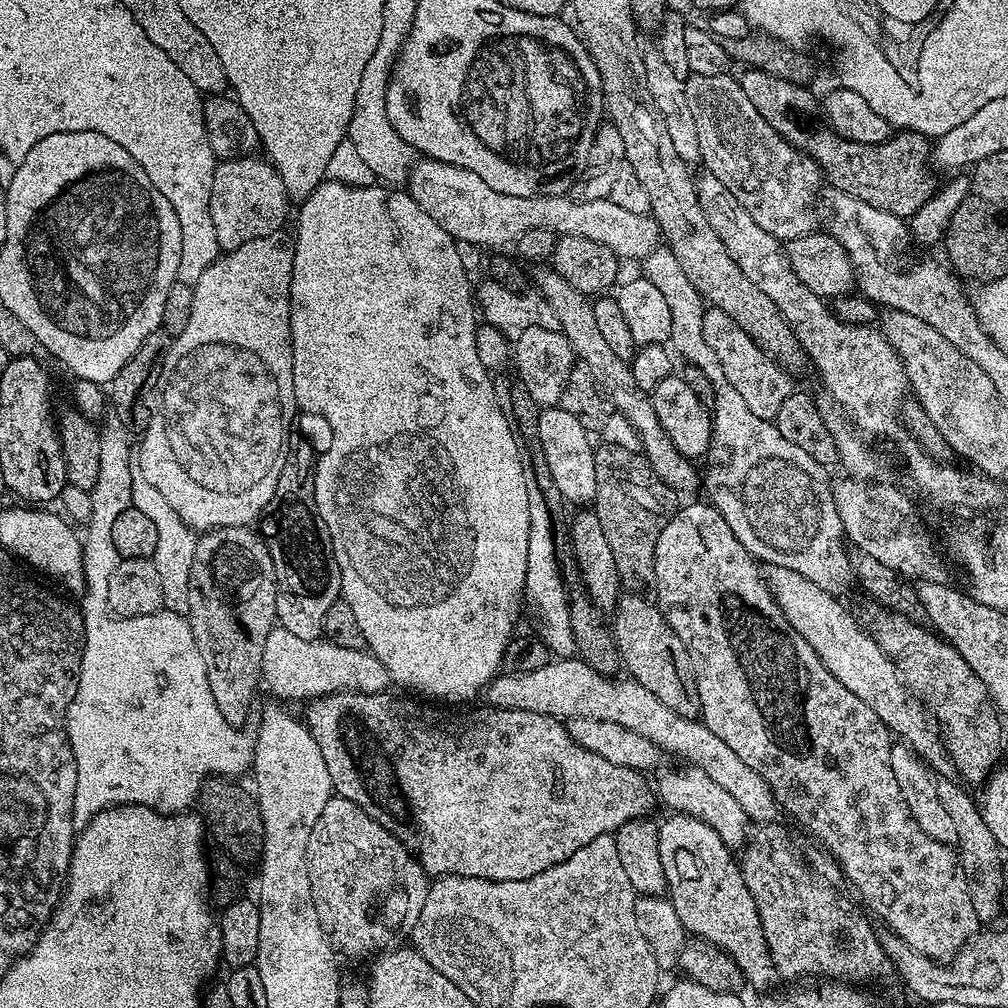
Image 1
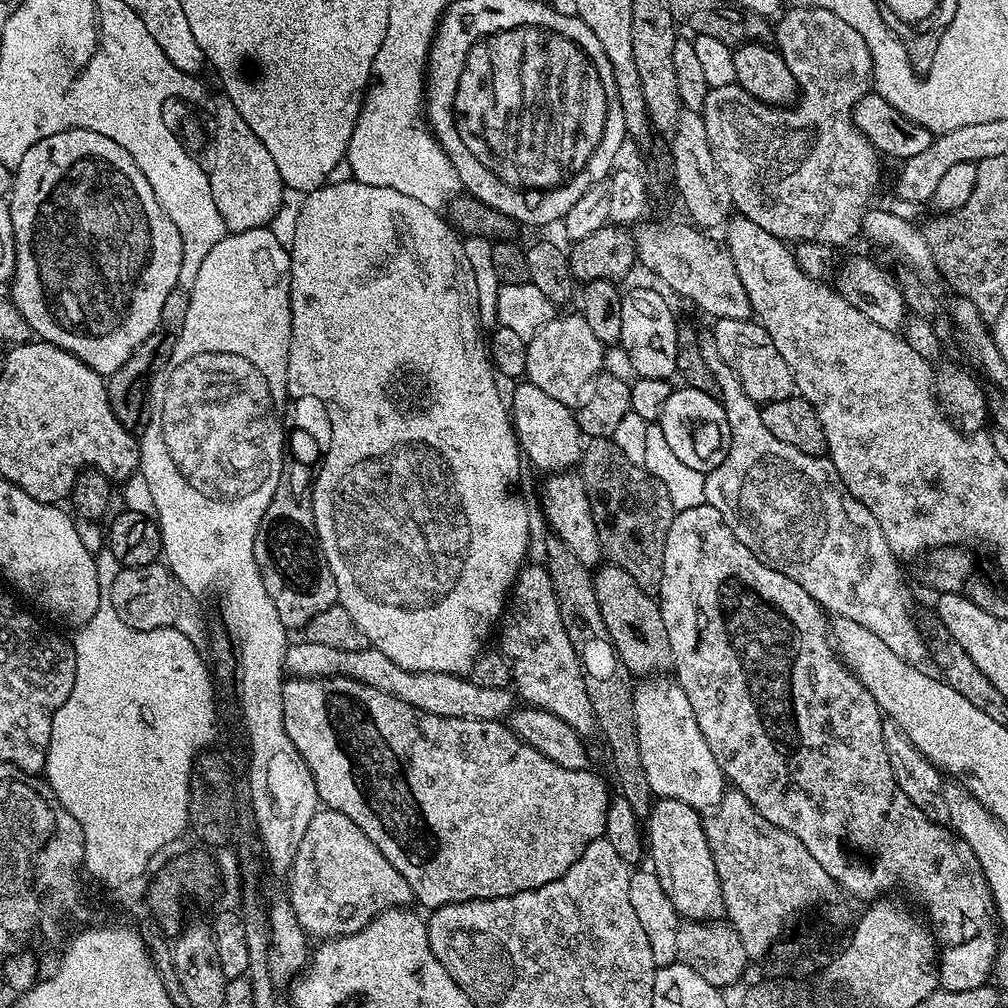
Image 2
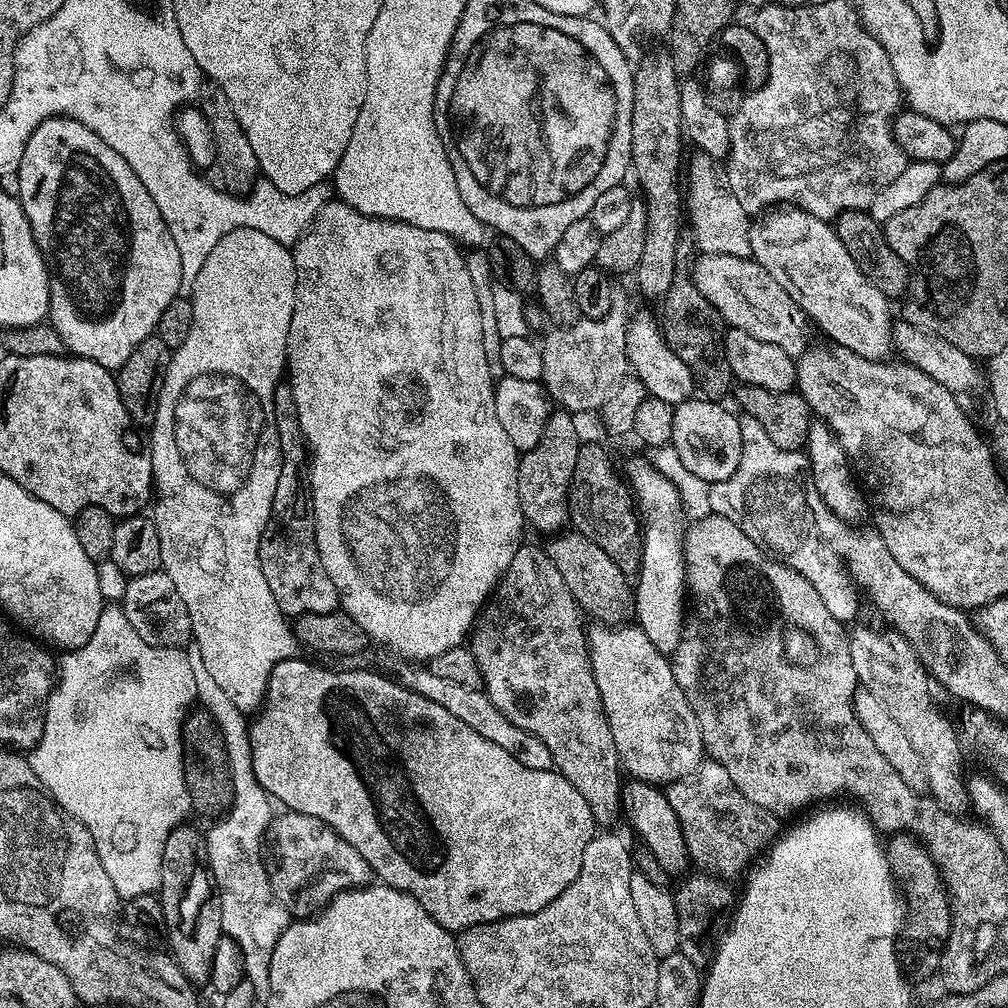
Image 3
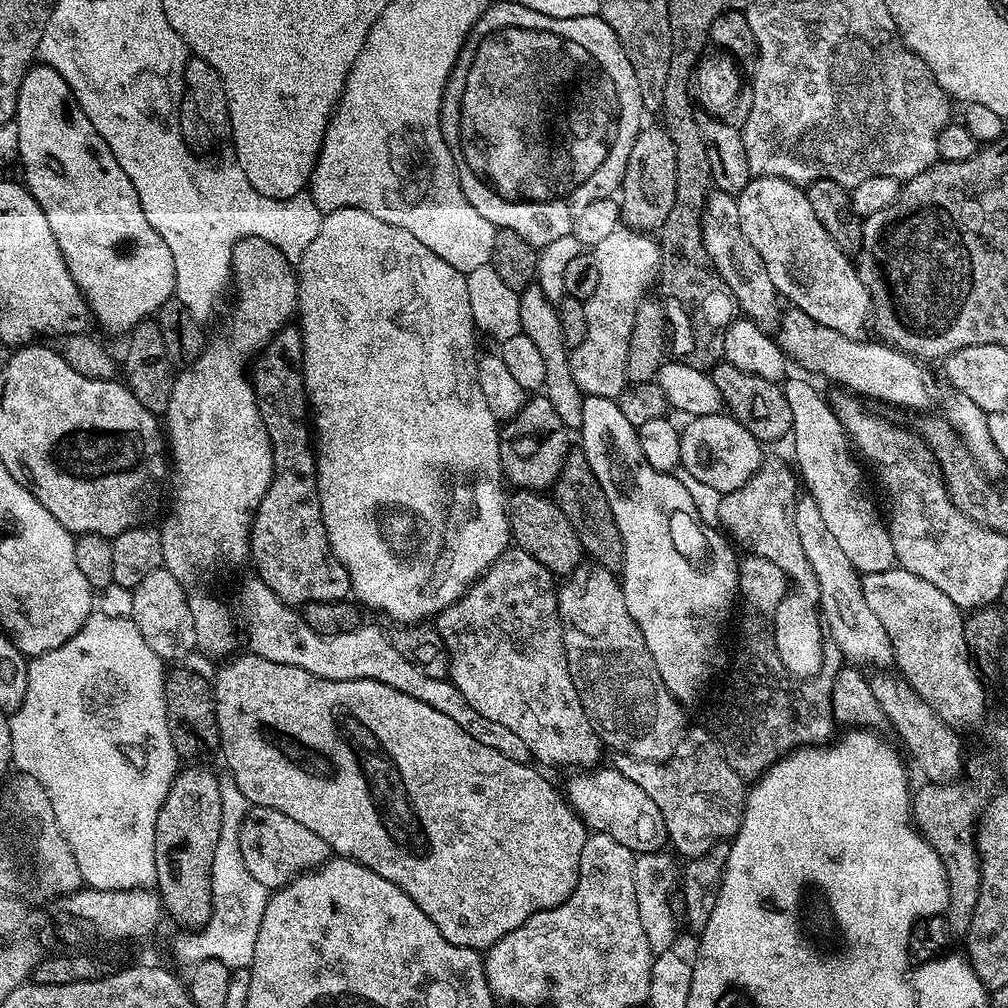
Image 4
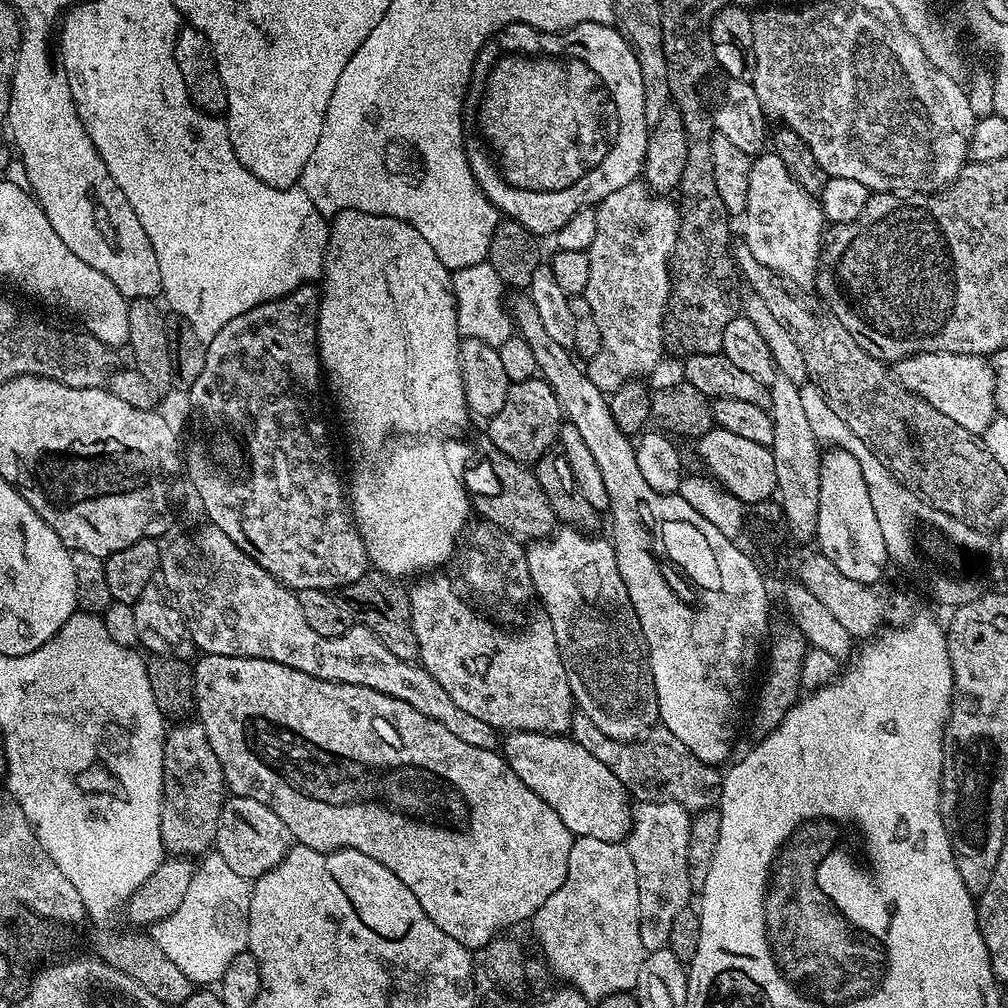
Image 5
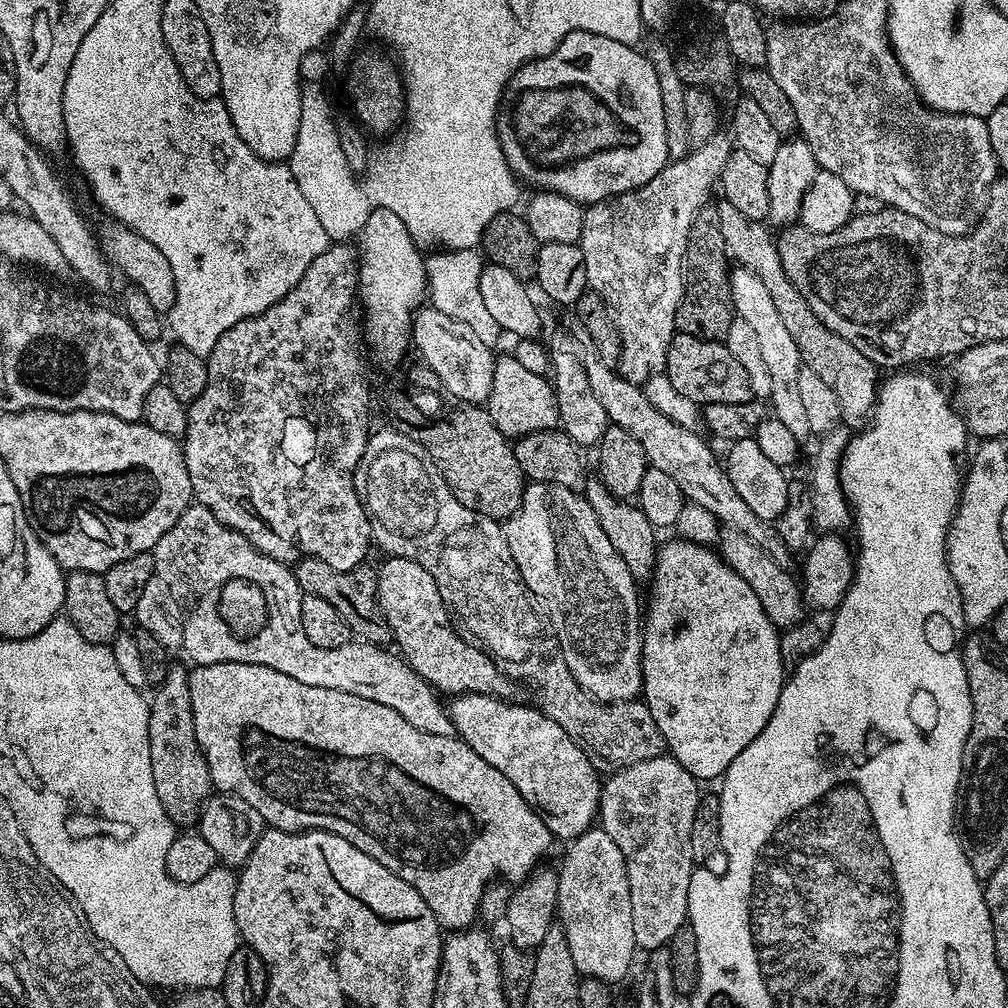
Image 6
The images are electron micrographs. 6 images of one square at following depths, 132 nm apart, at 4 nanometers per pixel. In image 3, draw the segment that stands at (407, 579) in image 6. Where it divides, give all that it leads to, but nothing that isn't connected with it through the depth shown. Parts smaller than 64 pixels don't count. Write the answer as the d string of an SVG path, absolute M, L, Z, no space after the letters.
M521 543L514 554L514 562L510 562L487 604L480 609L470 633L470 647L480 667L483 691L488 693L490 702L510 718L514 726L522 726L522 730L546 744L555 771L563 774L570 786L586 798L586 806L590 806L597 825L608 830L611 824L622 820L622 765L594 682L592 664L588 661L586 628L580 625L582 613L562 574L558 574L558 566L550 562L547 551L541 545L539 548L528 543Z

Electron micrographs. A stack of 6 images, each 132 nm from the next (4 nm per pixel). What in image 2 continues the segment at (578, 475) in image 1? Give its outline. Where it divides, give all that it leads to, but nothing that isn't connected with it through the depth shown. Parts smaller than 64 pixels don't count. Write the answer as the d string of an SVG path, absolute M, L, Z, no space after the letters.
M527 382L520 383L512 392L512 400L510 396L510 415L516 429L516 441L520 443L521 453L526 457L527 463L529 460L534 467L541 468L544 474L575 469L580 462L582 433L576 424L573 409L566 407L562 402L558 402L558 398L550 398L550 394L538 390L538 386Z

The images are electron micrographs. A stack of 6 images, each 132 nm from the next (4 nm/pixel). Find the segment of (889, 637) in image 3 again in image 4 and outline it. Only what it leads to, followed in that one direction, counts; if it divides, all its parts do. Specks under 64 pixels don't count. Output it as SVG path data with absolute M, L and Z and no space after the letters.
M809 494L801 495L797 499L794 526L798 526L798 538L802 542L806 562L810 562L810 570L816 579L818 597L820 596L819 611L822 613L831 643L837 644L841 653L857 665L877 664L880 667L877 669L887 669L884 667L887 664L891 665L894 657L886 626L882 626L882 622L878 622L878 614L874 614L874 610L866 606L866 598L860 589L861 577L858 571L849 558L846 558L845 551L838 546L837 539L830 534L829 527L822 520L818 504Z

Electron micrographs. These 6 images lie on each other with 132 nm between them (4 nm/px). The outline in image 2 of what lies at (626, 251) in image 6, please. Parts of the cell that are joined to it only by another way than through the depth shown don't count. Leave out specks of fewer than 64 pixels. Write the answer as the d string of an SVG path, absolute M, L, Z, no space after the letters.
M558 314L553 320L546 322L546 326L542 326L542 330L533 334L526 343L528 349L524 376L527 383L538 386L538 390L550 394L550 398L558 398L558 402L568 408L579 408L581 402L590 394L594 378L599 376L605 367L606 345L594 338L594 330L590 330L586 318L579 314Z

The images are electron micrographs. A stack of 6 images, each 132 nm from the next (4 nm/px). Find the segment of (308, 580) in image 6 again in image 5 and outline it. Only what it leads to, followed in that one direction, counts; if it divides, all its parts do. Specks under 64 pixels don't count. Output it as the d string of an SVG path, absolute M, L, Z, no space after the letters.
M369 570L358 578L358 582L350 582L346 587L339 589L339 600L350 610L353 621L361 628L368 628L379 638L382 646L390 650L403 660L415 661L418 657L418 644L414 638L408 594L402 587L399 588L393 577L375 570Z

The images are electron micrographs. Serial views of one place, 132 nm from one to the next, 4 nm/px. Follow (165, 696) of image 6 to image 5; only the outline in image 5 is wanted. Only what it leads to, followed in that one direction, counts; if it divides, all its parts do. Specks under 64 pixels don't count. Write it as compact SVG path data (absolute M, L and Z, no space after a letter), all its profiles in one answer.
M176 722L167 729L162 750L164 801L160 811L160 833L162 834L162 846L169 857L183 857L185 854L194 854L192 852L204 854L215 845L218 814L226 799L222 762L218 762L214 750L210 750L206 730L199 722L184 723L188 722Z

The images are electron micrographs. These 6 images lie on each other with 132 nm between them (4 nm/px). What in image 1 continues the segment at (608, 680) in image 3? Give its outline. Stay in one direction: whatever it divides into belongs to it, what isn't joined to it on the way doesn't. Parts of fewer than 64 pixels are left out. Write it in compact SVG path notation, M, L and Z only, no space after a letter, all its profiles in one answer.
M691 766L680 767L682 768L672 768L669 772L659 773L660 781L655 781L654 784L659 803L661 800L666 807L672 808L668 810L673 813L706 822L710 830L718 830L718 838L722 838L724 844L733 850L739 849L750 832L750 821L742 806L738 806L738 801L731 794L726 794L726 790L722 790L722 786L712 781L703 770Z

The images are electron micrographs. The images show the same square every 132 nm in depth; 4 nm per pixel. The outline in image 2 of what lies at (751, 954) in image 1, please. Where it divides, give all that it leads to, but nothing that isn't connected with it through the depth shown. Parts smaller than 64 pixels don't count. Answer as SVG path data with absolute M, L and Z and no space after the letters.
M657 799L652 812L646 819L646 840L650 845L651 871L655 872L658 882L662 882L662 890L666 890L666 898L674 902L674 910L684 920L718 920L725 915L722 886L718 882L718 870L714 870L714 858L710 854L710 846L706 842L704 821L701 813L695 808L686 806L686 802Z

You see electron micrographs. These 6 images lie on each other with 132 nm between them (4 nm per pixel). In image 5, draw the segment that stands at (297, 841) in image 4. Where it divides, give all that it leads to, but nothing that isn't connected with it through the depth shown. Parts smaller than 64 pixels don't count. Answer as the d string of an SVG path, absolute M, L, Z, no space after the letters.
M229 795L218 814L218 830L216 831L215 855L220 856L230 865L230 870L242 879L254 882L262 874L274 870L282 858L286 858L288 849L294 841L290 830L286 830L286 822L270 810L270 806L262 806L262 802L254 802L254 798L242 798Z

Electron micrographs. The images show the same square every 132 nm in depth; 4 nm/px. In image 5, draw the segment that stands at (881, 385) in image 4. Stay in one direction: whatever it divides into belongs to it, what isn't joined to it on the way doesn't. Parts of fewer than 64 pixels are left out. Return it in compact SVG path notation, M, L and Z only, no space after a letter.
M923 352L899 360L894 375L915 396L922 397L934 410L942 410L946 418L958 422L966 430L983 434L986 426L997 419L996 373L983 356L950 354L949 352Z

